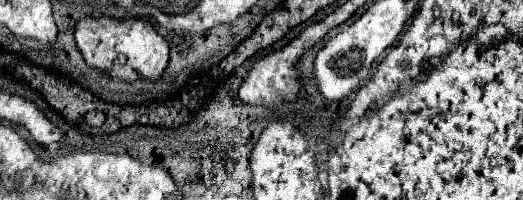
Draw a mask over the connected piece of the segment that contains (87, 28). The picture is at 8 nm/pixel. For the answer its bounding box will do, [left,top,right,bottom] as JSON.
[75,17,169,83]

